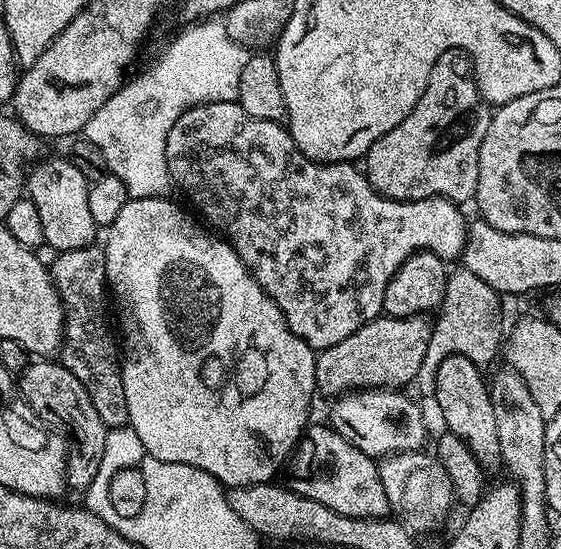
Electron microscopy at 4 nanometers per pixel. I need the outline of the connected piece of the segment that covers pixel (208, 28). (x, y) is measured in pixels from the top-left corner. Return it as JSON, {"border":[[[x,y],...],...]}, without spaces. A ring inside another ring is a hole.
{"border":[[[203,18],[192,28],[187,28],[163,53],[152,68],[147,68],[136,80],[128,79],[122,88],[107,99],[85,122],[81,133],[97,151],[103,155],[107,163],[106,171],[112,176],[121,178],[127,188],[130,199],[140,200],[150,196],[166,193],[166,188],[172,187],[171,175],[167,172],[165,158],[165,142],[169,138],[169,130],[173,130],[173,122],[185,114],[185,110],[196,108],[199,104],[213,102],[238,101],[241,86],[241,70],[245,70],[245,62],[249,55],[248,49],[243,48],[233,38],[229,38],[226,23],[219,18]]]}

